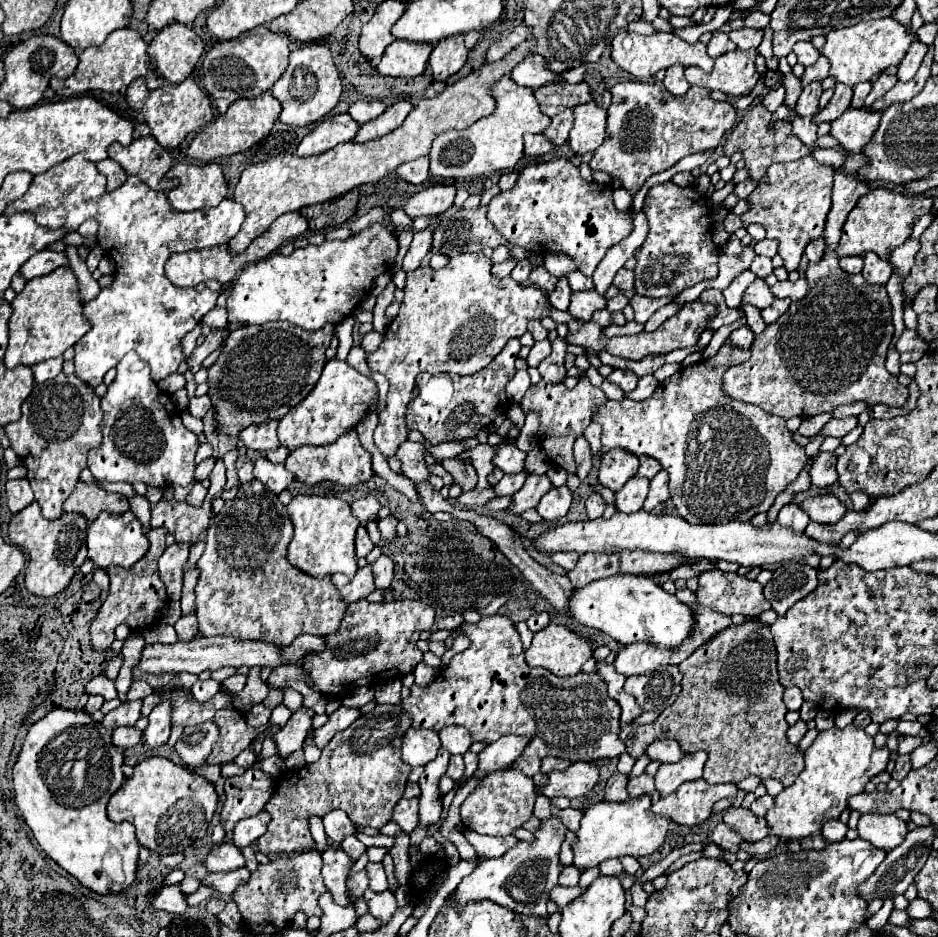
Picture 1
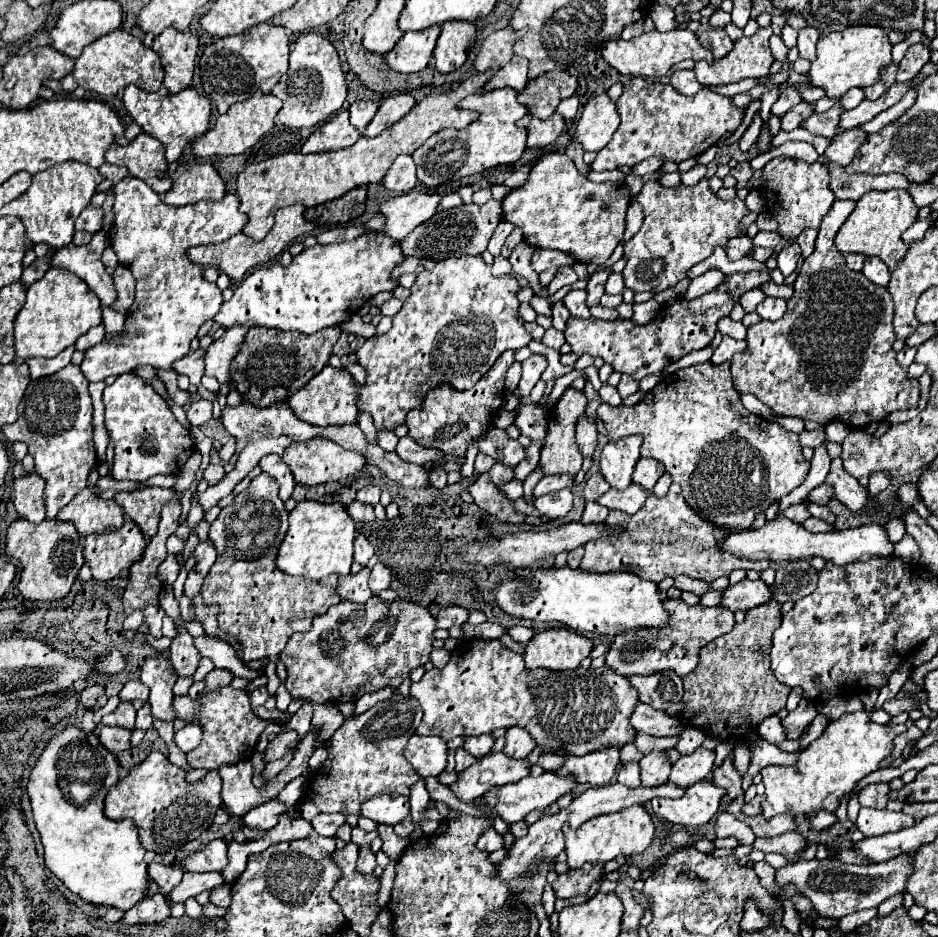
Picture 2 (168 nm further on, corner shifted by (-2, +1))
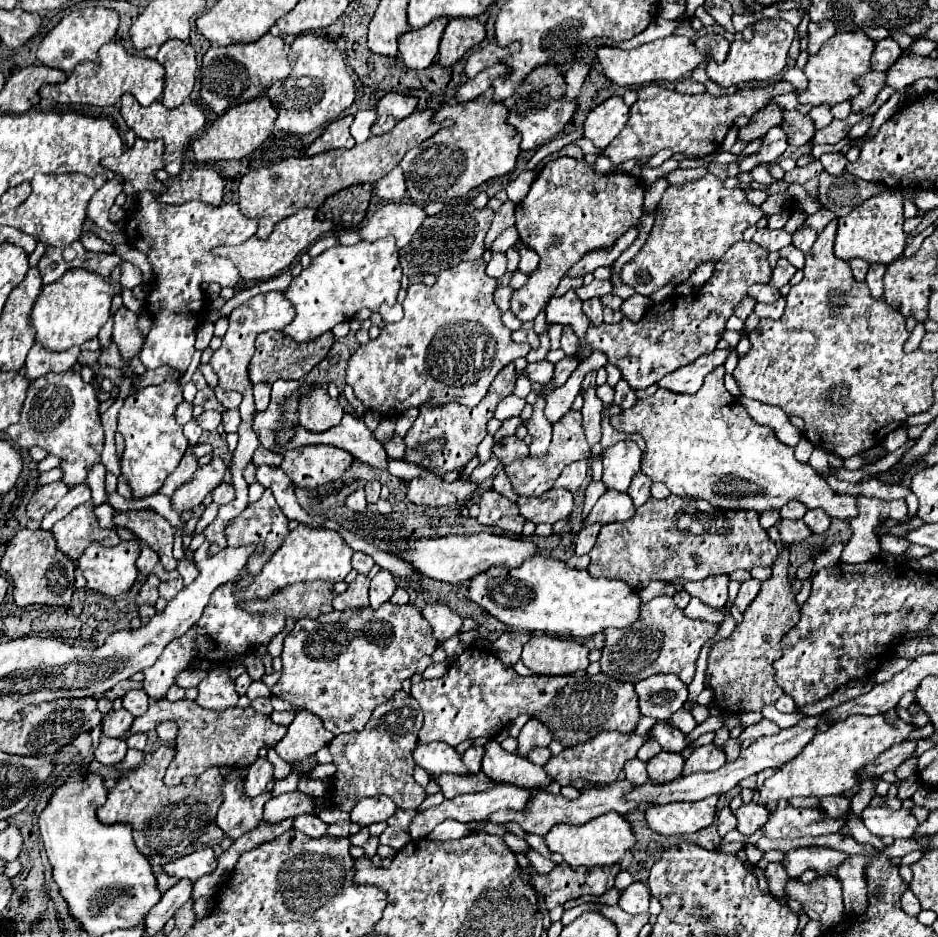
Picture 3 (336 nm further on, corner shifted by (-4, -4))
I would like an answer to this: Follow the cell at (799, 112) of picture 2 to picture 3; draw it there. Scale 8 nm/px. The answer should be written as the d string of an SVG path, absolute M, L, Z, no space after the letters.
M774 127L764 137L764 143L760 145L760 149L740 163L740 169L752 171L758 165L770 165L786 151L786 147L788 147L788 141L784 141L784 131L780 127Z

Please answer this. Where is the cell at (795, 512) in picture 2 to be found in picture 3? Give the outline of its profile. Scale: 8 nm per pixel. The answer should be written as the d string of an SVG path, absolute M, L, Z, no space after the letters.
M790 501L788 505L780 507L780 517L782 519L802 519L806 511L808 509L804 505L800 505L800 501Z

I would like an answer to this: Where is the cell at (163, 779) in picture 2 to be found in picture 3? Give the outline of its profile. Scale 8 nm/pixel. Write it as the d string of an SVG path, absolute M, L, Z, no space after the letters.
M160 747L152 753L150 761L140 769L122 773L116 785L108 791L106 803L98 809L98 821L112 825L116 821L130 823L134 829L134 843L138 851L146 857L162 855L168 859L178 859L184 855L184 849L192 845L200 835L206 833L208 825L214 823L216 813L224 801L222 797L222 775L216 767L198 775L194 785L178 785L164 787L162 777L172 757L176 755L176 747Z

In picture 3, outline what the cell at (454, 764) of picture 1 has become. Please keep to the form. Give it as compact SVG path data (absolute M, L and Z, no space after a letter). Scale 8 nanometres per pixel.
M472 745L472 747L462 755L462 761L468 765L470 773L478 773L480 767L482 767L482 757L484 757L484 747Z

